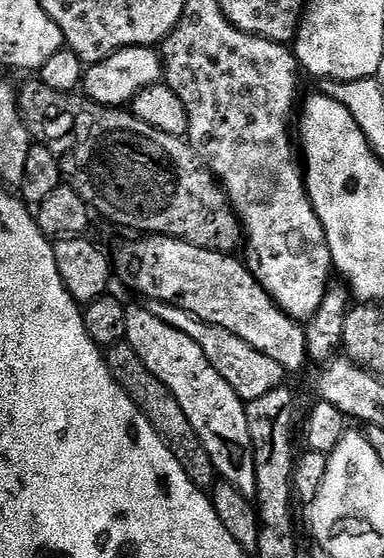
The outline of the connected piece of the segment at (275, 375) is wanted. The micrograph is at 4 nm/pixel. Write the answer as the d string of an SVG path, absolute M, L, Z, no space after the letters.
M175 304L168 305L162 311L163 318L170 324L189 335L205 352L205 356L215 365L217 372L229 380L229 384L239 393L240 398L246 403L251 403L265 392L273 392L277 387L284 385L285 371L283 366L273 358L267 356L257 348L251 346L245 340L241 340L233 332L229 332L220 326L214 326L190 313L186 309L180 309Z

